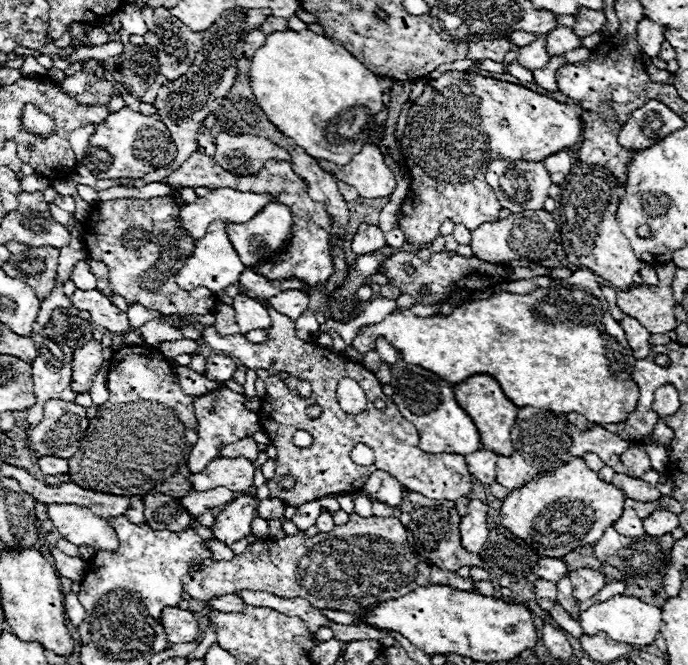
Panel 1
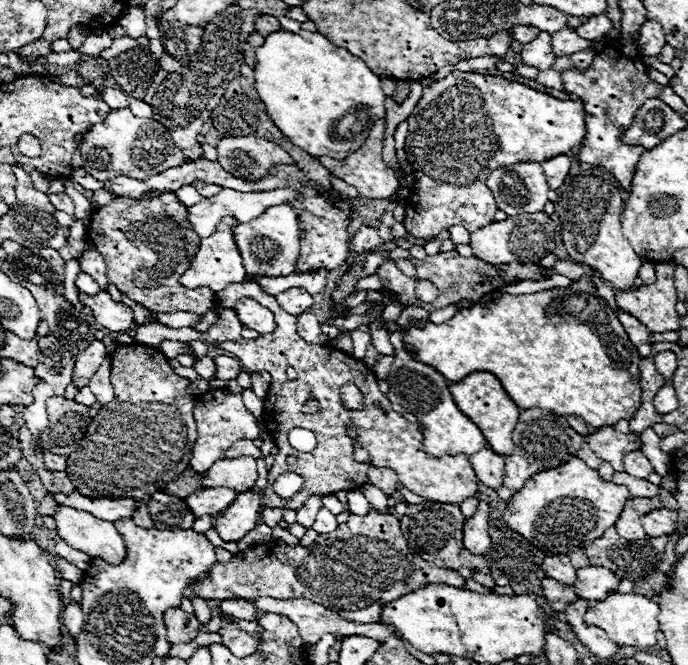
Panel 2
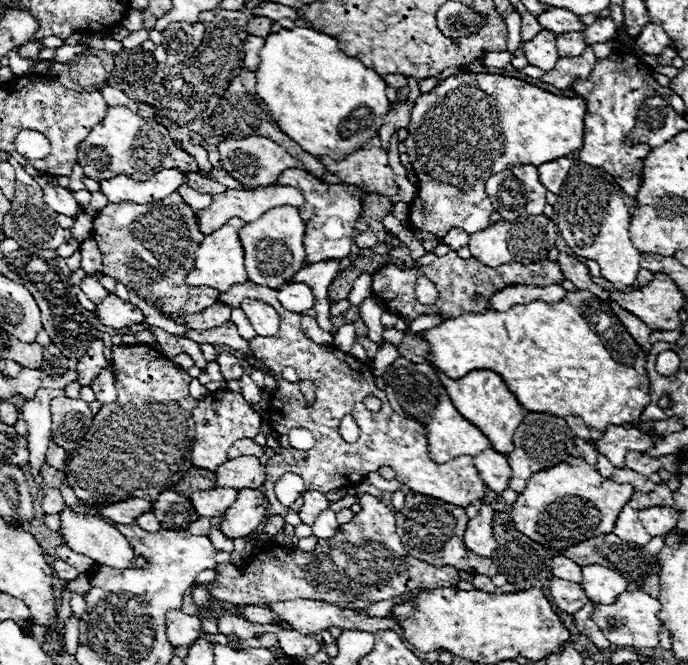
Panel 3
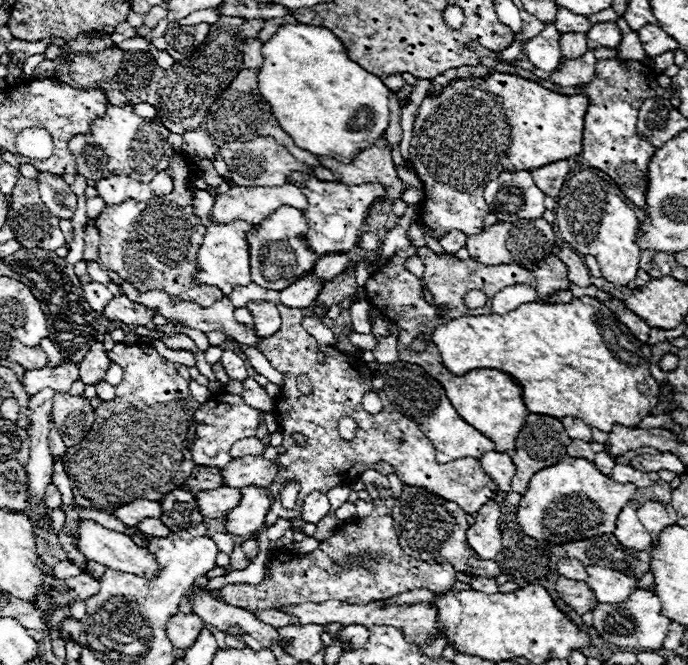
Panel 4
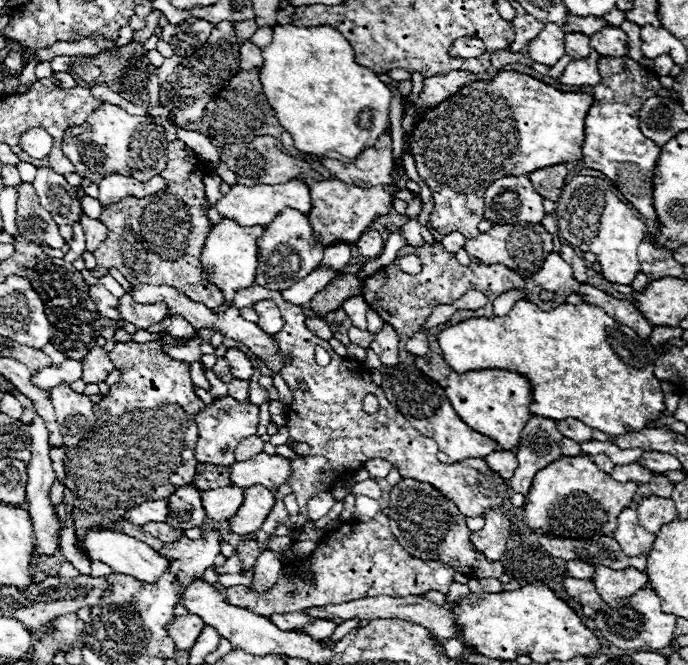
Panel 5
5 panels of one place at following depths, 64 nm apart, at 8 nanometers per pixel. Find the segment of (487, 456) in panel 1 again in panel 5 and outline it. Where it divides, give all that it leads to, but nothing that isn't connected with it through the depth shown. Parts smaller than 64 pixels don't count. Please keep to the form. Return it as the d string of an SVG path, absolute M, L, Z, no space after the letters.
M498 450L488 454L488 458L484 458L488 462L488 466L492 466L494 472L498 472L504 480L510 480L514 476L514 470L518 466L516 454L508 452L508 450Z

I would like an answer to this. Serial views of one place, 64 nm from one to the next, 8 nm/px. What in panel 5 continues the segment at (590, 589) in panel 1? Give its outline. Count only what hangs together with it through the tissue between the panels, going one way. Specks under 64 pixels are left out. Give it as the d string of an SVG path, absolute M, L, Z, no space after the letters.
M596 566L596 574L592 576L598 594L602 596L602 600L614 602L626 596L636 594L638 590L648 586L648 574L640 572L636 568L628 568L628 570L612 570L612 568L604 568L604 566Z

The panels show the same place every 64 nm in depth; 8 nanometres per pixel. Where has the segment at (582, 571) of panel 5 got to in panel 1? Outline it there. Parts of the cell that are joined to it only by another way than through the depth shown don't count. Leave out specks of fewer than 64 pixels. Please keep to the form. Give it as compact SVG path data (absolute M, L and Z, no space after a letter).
M548 556L540 558L534 572L538 574L538 578L552 580L552 582L558 582L570 574L570 570L568 570L566 562L562 562L562 558L548 558Z

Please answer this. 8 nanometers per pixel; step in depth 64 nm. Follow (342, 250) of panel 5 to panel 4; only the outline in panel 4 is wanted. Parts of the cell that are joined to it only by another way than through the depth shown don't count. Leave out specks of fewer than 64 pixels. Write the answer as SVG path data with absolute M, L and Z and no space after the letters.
M328 254L328 256L324 256L324 258L320 258L320 260L316 262L316 266L312 268L310 274L320 276L320 278L324 278L324 280L328 282L328 280L332 280L336 274L344 272L346 266L348 266L348 262L350 262L348 254Z

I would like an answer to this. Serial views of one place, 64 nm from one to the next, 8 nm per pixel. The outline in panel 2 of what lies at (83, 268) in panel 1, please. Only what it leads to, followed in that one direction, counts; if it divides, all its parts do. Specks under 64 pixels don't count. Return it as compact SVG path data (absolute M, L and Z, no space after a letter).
M84 272L78 274L78 278L76 278L76 286L78 286L84 294L98 294L98 292L100 292L100 286L96 284L96 280L94 280L92 276L84 274Z

